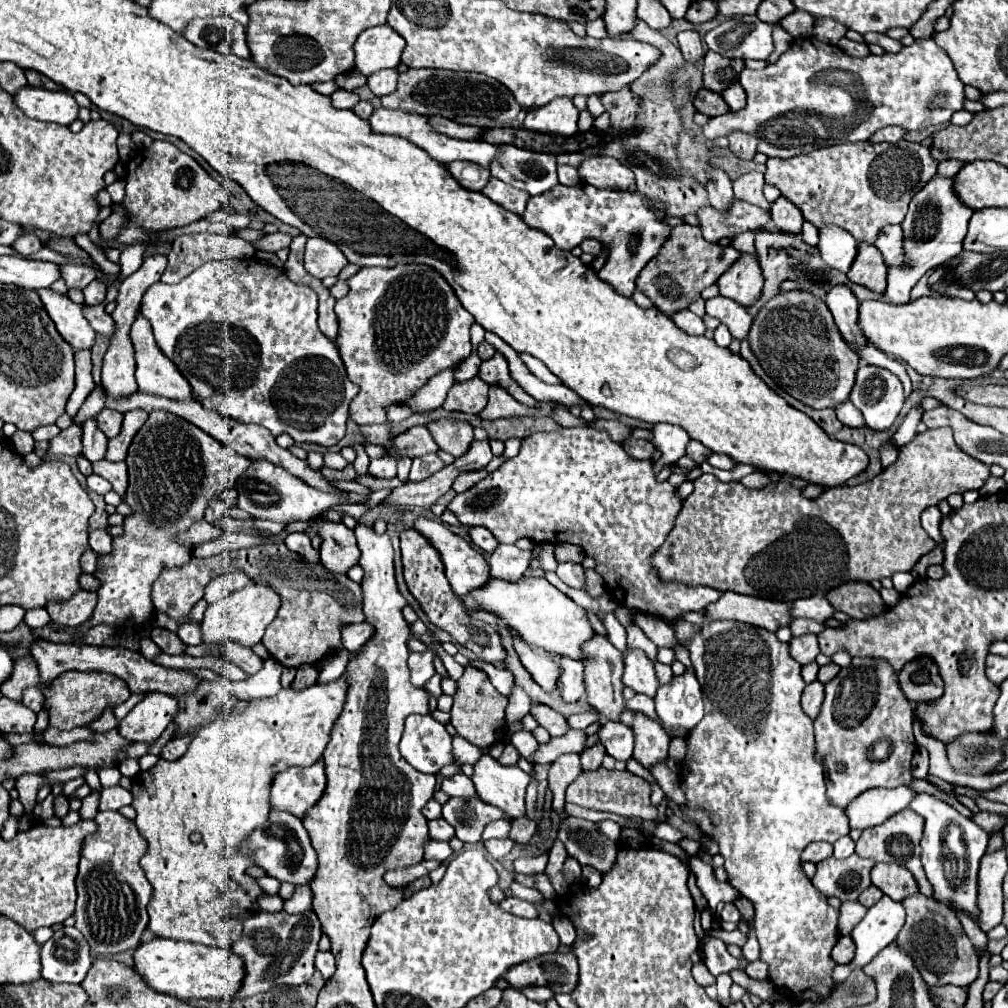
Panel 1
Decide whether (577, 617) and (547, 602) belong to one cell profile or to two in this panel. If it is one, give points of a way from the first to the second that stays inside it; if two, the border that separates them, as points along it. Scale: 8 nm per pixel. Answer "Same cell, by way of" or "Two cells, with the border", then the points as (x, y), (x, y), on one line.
Same cell, by way of (561, 611)

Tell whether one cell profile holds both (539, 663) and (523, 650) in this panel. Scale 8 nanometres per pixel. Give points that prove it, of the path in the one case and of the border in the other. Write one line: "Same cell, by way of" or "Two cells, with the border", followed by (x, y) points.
Same cell, by way of (531, 656)

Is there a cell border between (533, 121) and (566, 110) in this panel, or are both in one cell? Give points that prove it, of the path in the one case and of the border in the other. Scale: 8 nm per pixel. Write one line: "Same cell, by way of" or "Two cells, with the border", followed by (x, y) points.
Same cell, by way of (550, 117)

